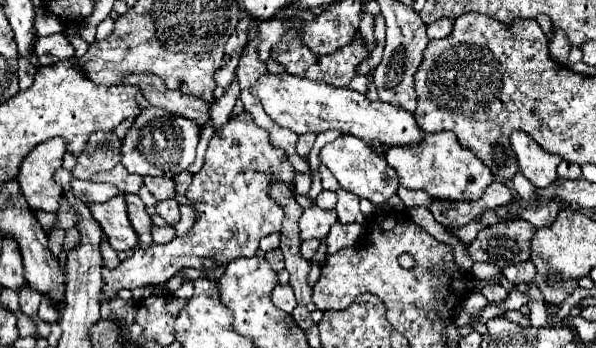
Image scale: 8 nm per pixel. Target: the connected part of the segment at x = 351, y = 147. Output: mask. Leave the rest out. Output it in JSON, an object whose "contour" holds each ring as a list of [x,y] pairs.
{"contour":[[[340,136],[334,142],[326,144],[320,150],[320,162],[336,176],[340,186],[358,198],[368,198],[372,204],[386,204],[390,196],[398,190],[396,170],[386,164],[386,158],[380,156],[376,150],[370,150],[366,142],[354,136]]]}

